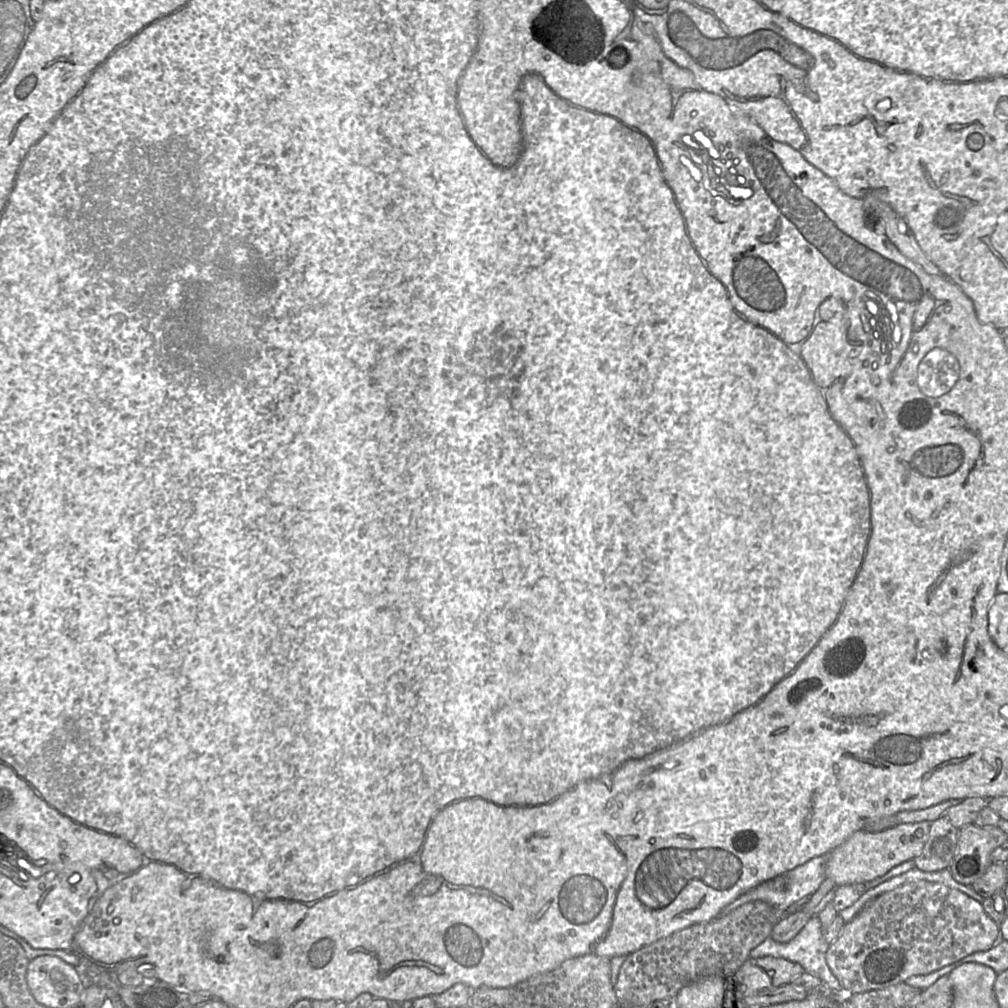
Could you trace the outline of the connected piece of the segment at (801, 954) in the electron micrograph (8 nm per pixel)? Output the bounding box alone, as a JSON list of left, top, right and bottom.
[749,916,841,994]

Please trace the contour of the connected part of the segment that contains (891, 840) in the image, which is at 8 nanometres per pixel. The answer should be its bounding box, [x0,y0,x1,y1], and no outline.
[825,822,931,886]

